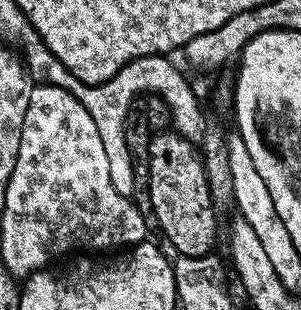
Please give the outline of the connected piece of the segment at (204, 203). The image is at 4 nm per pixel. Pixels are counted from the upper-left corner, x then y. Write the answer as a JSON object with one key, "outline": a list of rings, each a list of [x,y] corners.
{"outline":[[[174,130],[154,133],[149,142],[149,174],[145,177],[145,184],[151,195],[155,220],[178,255],[203,256],[215,248],[221,220],[215,214],[213,198],[209,194],[200,149],[192,141]]]}

